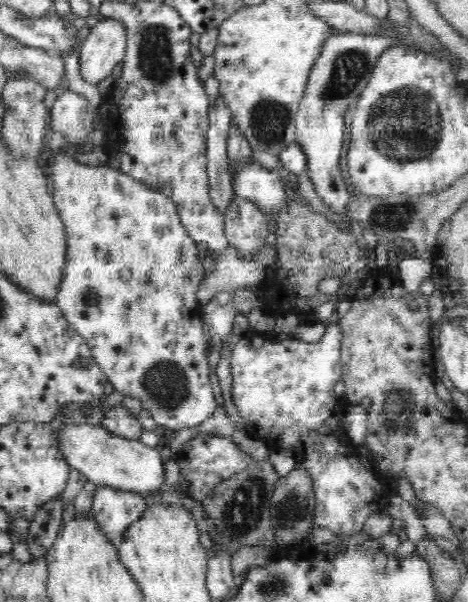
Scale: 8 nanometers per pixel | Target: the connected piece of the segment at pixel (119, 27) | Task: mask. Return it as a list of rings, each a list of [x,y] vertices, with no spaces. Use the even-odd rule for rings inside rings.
[[[103,17],[95,26],[90,29],[86,40],[79,47],[79,64],[82,79],[97,85],[106,77],[112,74],[113,68],[117,67],[124,59],[127,51],[128,30],[124,26],[123,20],[115,17]]]

